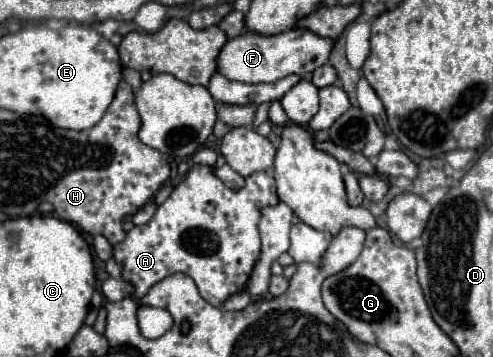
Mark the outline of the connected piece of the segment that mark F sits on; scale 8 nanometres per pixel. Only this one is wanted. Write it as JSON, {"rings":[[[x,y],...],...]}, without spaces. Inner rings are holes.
{"rings":[[[291,28],[287,32],[273,36],[245,30],[241,36],[227,40],[227,44],[221,48],[221,54],[217,56],[217,72],[237,82],[249,82],[249,84],[277,82],[289,74],[303,76],[323,66],[329,58],[331,48],[333,48],[333,40],[321,38],[303,28]]]}

